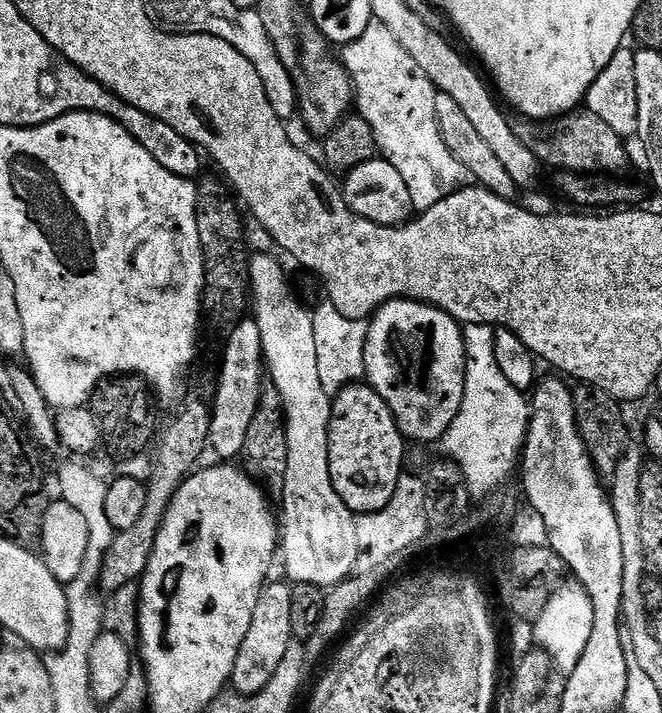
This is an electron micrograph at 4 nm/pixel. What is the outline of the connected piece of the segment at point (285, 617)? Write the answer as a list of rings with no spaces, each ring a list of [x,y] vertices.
[[[269,582],[260,592],[258,606],[250,622],[250,630],[246,630],[242,650],[238,650],[238,658],[232,671],[230,684],[239,695],[255,696],[265,691],[271,684],[274,674],[282,666],[282,662],[288,659],[290,651],[288,643],[293,643],[294,640],[291,628],[291,604],[294,592],[293,589],[287,588],[289,587],[287,583],[284,584]]]

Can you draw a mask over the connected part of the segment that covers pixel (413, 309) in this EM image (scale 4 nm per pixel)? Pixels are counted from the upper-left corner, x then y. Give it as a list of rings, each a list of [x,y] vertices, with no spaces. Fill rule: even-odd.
[[[390,300],[377,308],[368,324],[368,344],[364,348],[367,383],[390,406],[396,425],[409,441],[443,441],[446,430],[460,412],[466,390],[468,359],[461,325],[440,308],[418,300]]]

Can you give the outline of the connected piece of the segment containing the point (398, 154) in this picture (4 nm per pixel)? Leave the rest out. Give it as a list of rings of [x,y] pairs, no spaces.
[[[386,35],[375,37],[378,46],[392,46],[392,60],[376,60],[376,68],[368,64],[368,72],[360,72],[360,68],[350,68],[350,75],[354,85],[354,100],[362,113],[364,120],[370,122],[370,126],[376,131],[376,146],[382,153],[383,159],[389,160],[397,168],[398,174],[406,176],[407,182],[412,186],[412,204],[418,210],[433,208],[438,203],[436,196],[440,192],[450,195],[448,188],[457,191],[452,187],[454,184],[460,188],[456,180],[464,180],[464,173],[468,168],[455,157],[444,141],[443,132],[439,126],[439,119],[435,114],[435,98],[438,93],[437,88],[433,86],[432,80],[418,66],[418,62],[413,58],[411,51],[404,48],[403,43],[395,35]]]

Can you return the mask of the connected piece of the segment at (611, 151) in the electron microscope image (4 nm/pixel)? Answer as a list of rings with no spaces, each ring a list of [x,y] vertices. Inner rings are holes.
[[[573,110],[565,115],[558,116],[554,120],[541,123],[532,132],[532,136],[525,135],[524,143],[530,151],[536,155],[539,163],[553,164],[553,169],[566,172],[583,172],[585,174],[620,174],[628,164],[628,156],[624,153],[625,146],[622,139],[602,120],[584,110]]]

